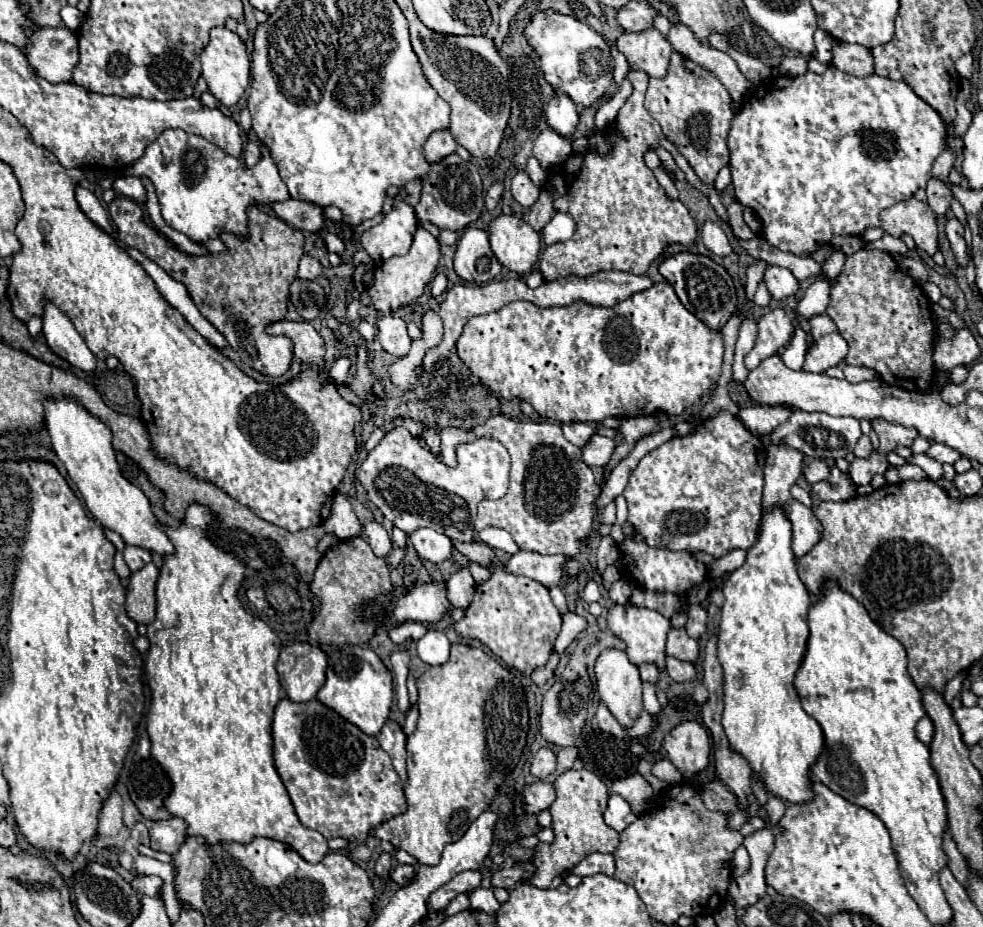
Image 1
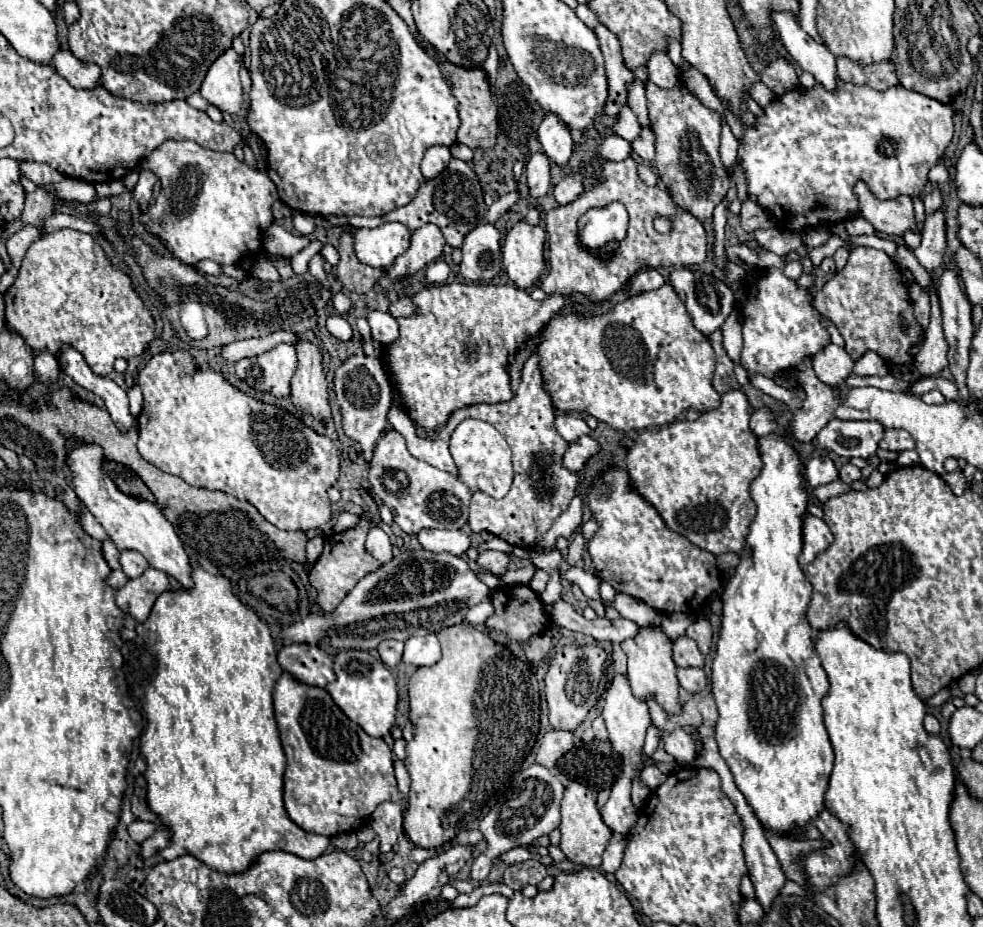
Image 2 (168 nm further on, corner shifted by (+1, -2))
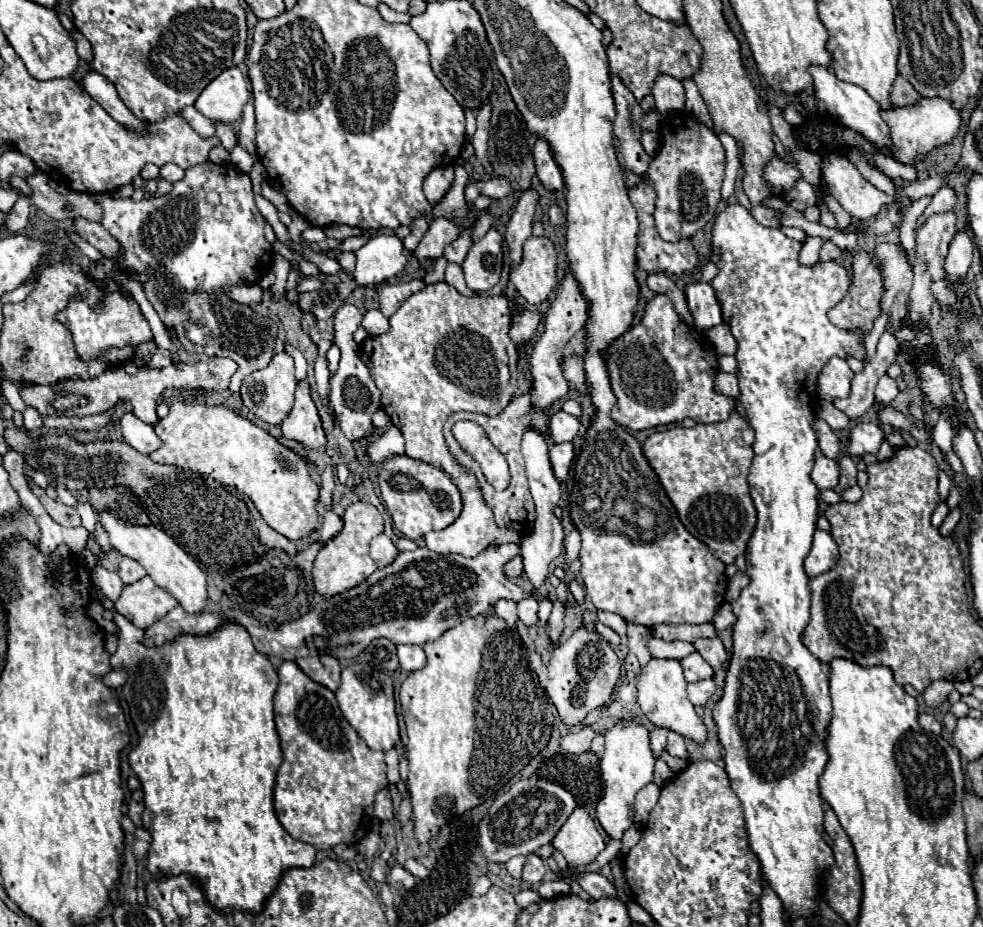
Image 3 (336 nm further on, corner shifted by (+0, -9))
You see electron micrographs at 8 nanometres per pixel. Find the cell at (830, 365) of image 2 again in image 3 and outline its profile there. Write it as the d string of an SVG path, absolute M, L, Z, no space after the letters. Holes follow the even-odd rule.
M841 357L829 359L829 363L821 369L821 373L817 377L819 399L833 401L839 397L847 397L853 377L855 377L855 373L851 371L851 367L847 365L845 359L841 359Z

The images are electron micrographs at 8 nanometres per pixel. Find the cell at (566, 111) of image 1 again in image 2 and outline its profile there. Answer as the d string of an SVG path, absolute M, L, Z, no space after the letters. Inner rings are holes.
M546 114L546 118L538 128L538 140L540 140L542 152L550 158L552 164L566 166L566 162L572 156L572 136L558 116Z

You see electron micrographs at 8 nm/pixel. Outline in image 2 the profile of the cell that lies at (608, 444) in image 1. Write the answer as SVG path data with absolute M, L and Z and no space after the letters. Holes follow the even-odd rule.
M590 436L578 438L578 442L568 444L566 454L562 456L562 466L566 466L570 472L580 472L586 464L586 460L598 452L598 442Z

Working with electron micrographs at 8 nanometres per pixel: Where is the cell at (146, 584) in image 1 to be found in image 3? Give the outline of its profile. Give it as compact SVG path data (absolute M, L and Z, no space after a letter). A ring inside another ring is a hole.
M143 577L133 585L127 585L121 597L115 601L117 613L121 613L125 619L141 629L151 627L175 607L177 599L165 589L157 587L151 577Z

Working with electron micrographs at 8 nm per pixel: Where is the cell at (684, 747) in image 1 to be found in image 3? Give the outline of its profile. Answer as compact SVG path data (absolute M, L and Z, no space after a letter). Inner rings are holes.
M669 733L669 739L667 739L667 751L669 755L673 757L681 757L681 759L687 759L687 749L685 749L685 737L679 735L679 733Z

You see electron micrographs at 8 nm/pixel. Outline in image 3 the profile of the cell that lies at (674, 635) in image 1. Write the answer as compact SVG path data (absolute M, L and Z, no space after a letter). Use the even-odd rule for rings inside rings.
M697 651L691 653L691 655L687 655L687 657L681 661L681 667L683 667L685 679L687 679L689 683L691 683L691 681L699 681L699 679L707 679L707 677L713 675L711 665L707 665Z

